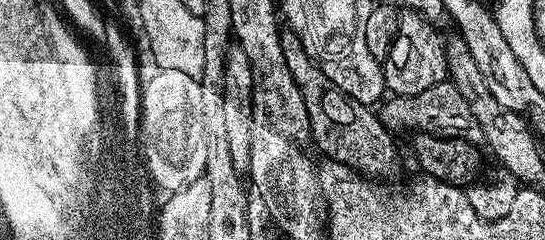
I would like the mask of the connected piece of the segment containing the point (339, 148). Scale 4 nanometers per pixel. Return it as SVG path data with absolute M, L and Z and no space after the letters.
M290 28L279 31L281 52L285 52L285 64L293 72L297 88L301 88L301 100L305 100L305 112L309 112L311 125L310 141L320 150L320 155L333 158L336 162L350 166L364 175L383 174L395 162L395 142L392 131L383 125L378 113L370 105L349 97L333 84L311 61L301 40Z

